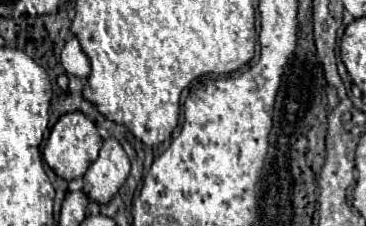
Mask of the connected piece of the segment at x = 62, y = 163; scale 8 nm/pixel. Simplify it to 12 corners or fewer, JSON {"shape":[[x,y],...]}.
{"shape":[[83,112],[63,114],[43,158],[65,180],[83,176],[101,150]]}

